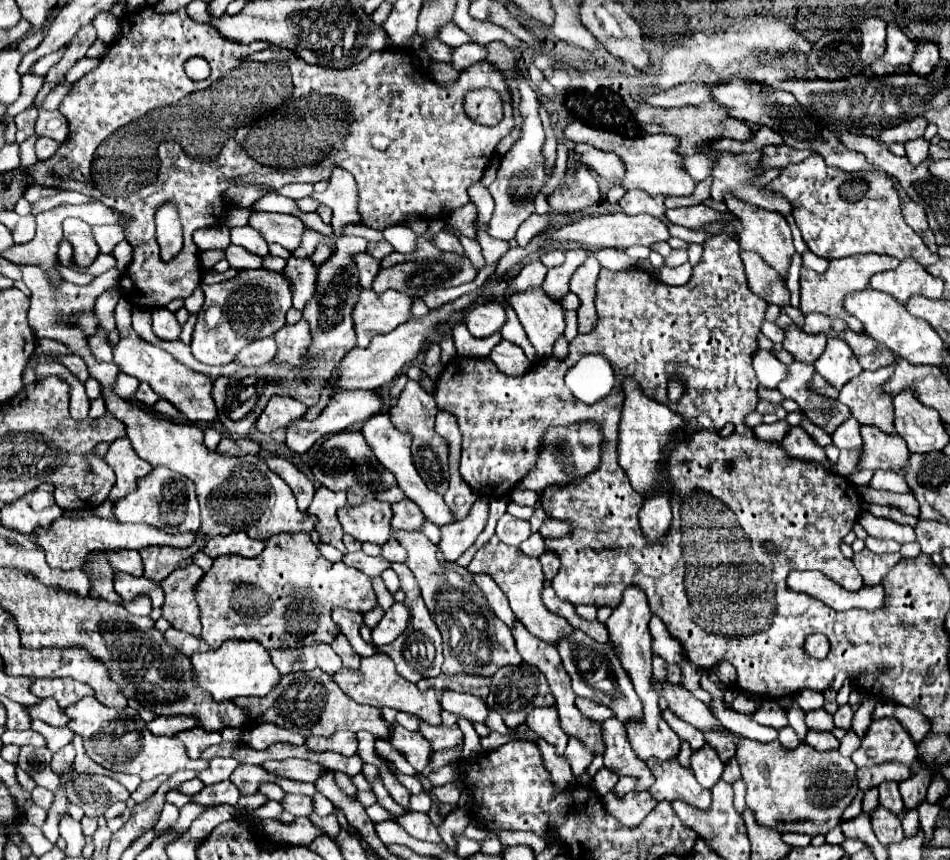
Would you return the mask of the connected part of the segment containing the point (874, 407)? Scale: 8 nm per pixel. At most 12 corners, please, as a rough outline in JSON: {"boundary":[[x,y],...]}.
{"boundary":[[894,364],[862,372],[838,400],[860,424],[894,432],[892,398],[880,392]]}

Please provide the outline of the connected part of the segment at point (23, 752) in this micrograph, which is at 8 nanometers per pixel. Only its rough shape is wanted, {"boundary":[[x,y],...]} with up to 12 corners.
{"boundary":[[20,748],[18,766],[36,784],[60,790],[48,748]]}

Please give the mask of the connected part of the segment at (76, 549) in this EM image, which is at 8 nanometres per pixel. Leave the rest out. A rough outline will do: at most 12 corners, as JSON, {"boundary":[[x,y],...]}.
{"boundary":[[68,518],[34,532],[52,568],[78,570],[94,550],[188,548],[204,532]]}

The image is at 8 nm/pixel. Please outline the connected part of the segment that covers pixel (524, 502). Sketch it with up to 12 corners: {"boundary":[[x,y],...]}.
{"boundary":[[514,488],[510,500],[534,506],[538,496],[532,490]]}

